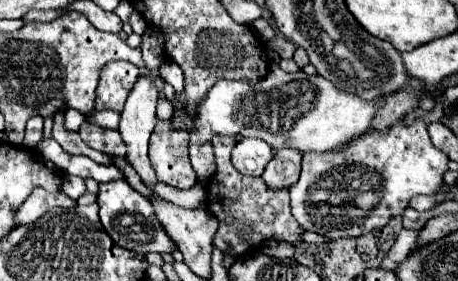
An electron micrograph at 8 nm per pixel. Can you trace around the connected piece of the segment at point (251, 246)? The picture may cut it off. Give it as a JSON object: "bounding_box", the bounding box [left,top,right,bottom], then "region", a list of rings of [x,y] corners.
{"bounding_box":[207,135,305,257],"region":[[[215,135],[211,141],[215,151],[215,163],[217,171],[211,177],[209,183],[209,195],[207,195],[207,207],[209,213],[215,215],[219,221],[219,229],[213,235],[213,245],[221,249],[225,255],[241,257],[249,251],[259,249],[267,241],[285,241],[291,245],[303,243],[301,235],[305,233],[299,223],[295,223],[295,217],[289,211],[289,189],[271,189],[265,185],[261,177],[247,177],[239,171],[235,171],[231,163],[231,151],[235,147],[237,139]]]}

